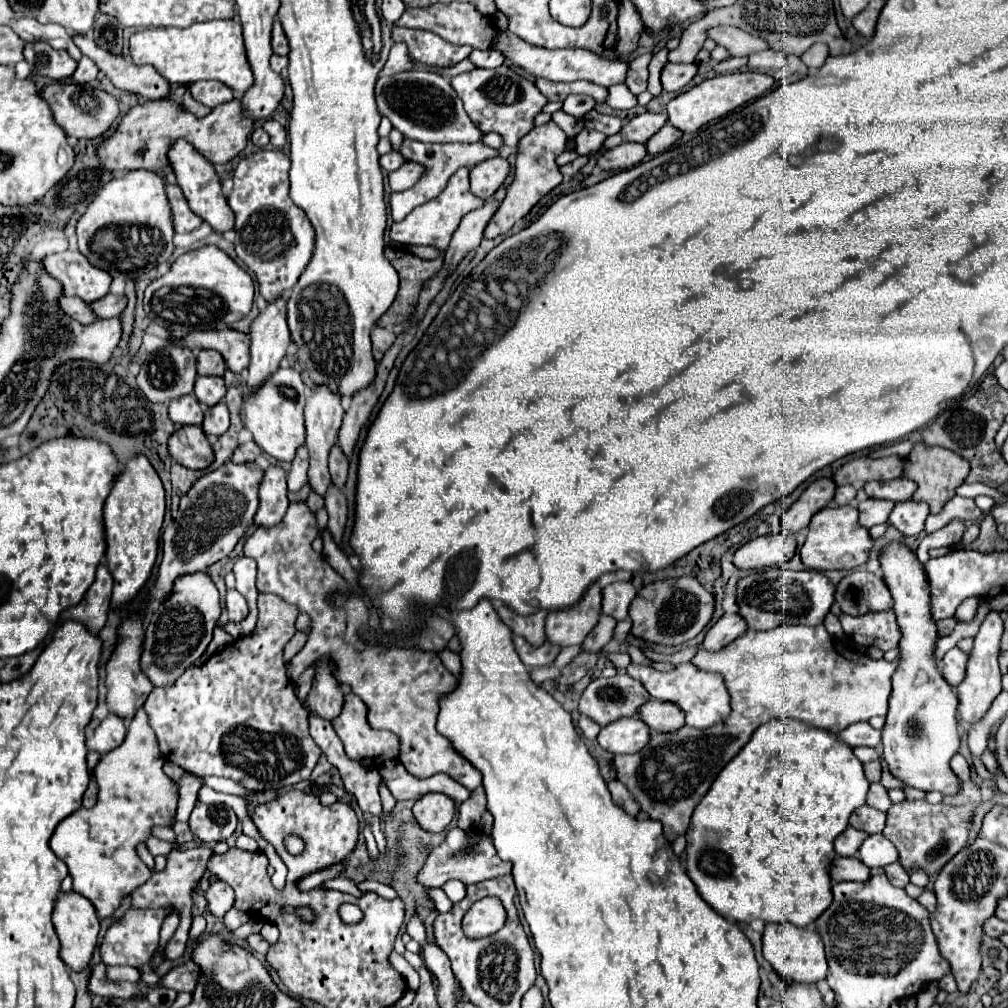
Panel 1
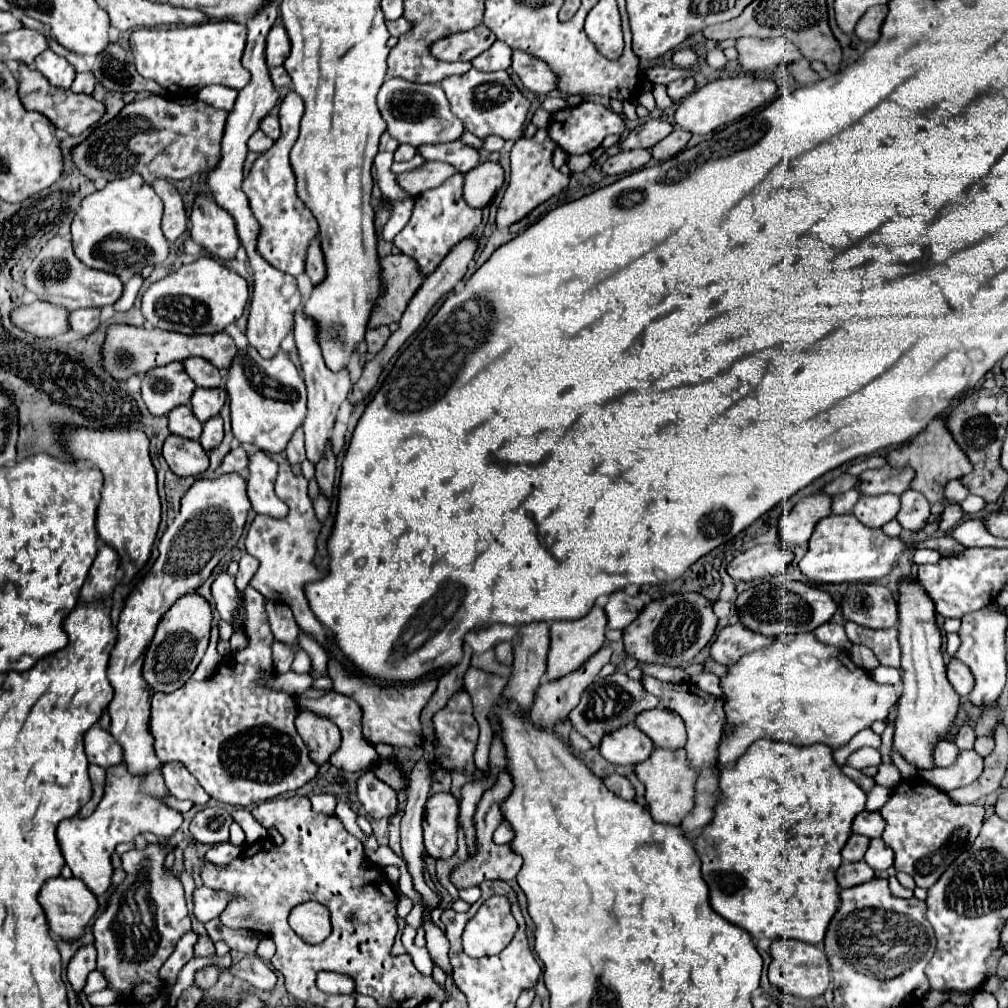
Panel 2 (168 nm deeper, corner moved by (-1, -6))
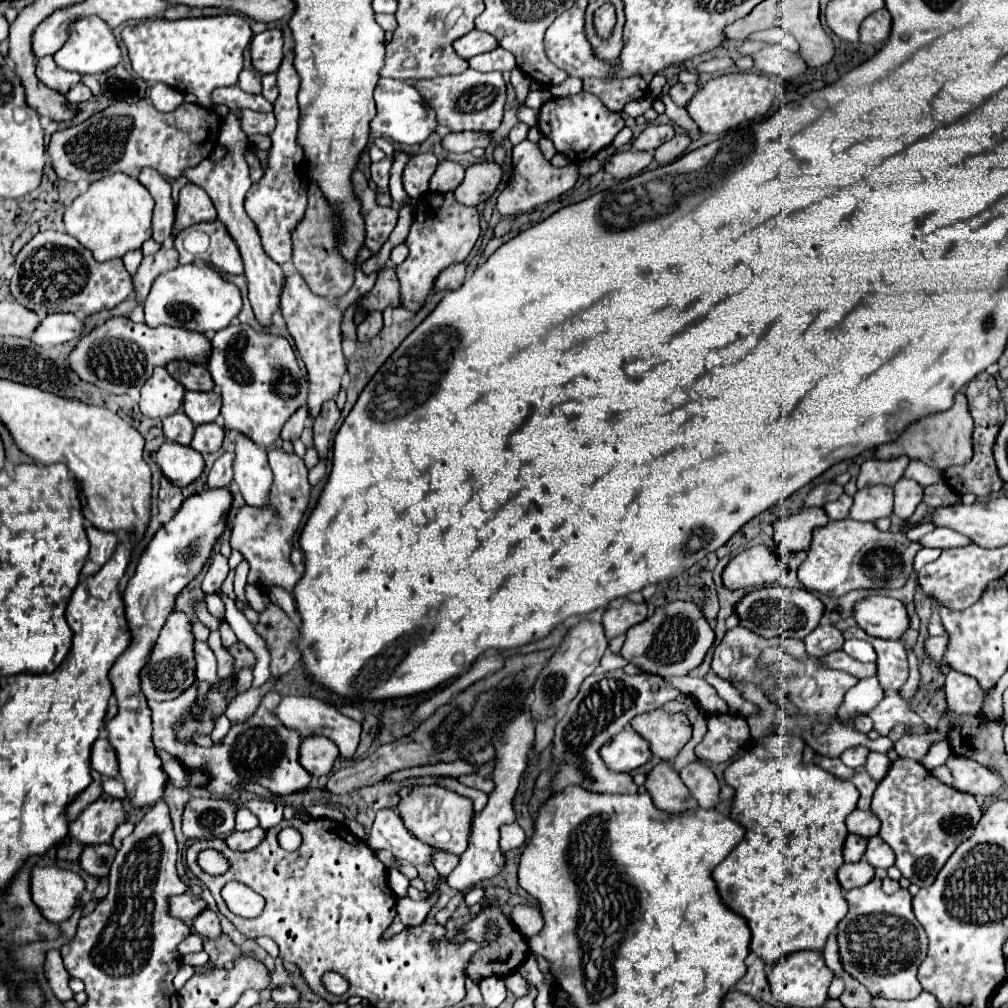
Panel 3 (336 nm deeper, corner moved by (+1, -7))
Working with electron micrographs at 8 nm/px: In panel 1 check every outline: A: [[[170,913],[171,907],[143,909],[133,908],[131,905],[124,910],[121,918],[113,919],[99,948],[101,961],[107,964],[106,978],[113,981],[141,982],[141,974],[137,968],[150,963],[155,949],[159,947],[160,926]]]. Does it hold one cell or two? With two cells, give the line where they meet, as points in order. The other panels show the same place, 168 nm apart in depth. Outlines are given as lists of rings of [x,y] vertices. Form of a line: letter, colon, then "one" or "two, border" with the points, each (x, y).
A: two, border (107, 965), (129, 965), (136, 969)

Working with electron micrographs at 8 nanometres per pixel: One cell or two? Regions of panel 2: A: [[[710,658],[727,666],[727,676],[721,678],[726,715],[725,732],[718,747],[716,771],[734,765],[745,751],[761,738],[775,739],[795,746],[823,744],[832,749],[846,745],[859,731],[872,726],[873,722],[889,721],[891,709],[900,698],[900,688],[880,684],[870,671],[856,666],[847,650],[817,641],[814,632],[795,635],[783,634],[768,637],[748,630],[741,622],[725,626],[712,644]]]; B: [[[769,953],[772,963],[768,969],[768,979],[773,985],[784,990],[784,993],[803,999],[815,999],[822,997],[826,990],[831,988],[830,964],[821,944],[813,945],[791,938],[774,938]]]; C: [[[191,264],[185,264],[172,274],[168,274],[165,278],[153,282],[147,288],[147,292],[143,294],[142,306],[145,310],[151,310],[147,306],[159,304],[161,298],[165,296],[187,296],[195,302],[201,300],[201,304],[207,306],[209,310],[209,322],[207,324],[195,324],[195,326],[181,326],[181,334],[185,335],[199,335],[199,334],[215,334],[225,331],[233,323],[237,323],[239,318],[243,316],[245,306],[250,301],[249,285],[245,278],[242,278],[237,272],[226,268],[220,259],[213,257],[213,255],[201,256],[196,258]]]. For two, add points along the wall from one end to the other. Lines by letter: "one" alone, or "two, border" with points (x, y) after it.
A: two, border (773, 638), (768, 645), (745, 653), (734, 664), (727, 667)
B: one
C: one

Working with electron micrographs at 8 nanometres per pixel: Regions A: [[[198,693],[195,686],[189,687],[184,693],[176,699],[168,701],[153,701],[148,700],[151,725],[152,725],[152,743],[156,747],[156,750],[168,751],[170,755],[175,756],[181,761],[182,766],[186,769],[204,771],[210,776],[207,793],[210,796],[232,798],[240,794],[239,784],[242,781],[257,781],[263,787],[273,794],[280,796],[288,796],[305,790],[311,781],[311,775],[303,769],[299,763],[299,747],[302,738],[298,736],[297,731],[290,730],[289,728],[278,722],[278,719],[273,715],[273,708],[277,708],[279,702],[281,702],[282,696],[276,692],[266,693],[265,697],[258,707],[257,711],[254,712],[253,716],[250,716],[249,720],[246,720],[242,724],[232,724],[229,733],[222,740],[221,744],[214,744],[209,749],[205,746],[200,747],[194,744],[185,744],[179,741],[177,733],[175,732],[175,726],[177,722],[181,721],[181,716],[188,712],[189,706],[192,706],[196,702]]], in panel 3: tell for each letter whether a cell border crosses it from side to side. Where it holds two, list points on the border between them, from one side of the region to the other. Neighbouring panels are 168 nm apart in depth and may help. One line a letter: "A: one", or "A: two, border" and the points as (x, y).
A: one

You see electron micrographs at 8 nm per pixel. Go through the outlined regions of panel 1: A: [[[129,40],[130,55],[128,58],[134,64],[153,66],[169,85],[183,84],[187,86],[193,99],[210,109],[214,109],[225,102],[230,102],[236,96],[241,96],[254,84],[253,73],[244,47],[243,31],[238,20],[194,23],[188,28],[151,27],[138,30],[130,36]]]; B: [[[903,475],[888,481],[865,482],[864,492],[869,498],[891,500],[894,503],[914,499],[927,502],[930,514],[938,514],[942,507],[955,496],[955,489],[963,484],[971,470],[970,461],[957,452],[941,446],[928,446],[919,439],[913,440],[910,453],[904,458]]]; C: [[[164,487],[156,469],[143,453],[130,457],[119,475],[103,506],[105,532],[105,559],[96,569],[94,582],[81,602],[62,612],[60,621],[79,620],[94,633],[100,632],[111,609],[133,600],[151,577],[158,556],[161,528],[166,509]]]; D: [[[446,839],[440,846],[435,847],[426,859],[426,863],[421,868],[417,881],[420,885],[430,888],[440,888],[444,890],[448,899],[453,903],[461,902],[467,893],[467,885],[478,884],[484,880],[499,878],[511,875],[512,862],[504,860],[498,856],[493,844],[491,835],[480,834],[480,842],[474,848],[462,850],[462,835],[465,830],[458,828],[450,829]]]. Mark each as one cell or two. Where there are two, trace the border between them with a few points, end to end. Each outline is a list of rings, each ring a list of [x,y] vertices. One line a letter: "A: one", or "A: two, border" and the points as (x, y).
A: two, border (188, 88), (195, 81), (218, 79), (225, 83), (236, 95)
B: two, border (902, 475), (908, 477), (916, 484), (911, 495), (912, 498)
C: two, border (104, 559), (112, 576), (111, 608)
D: two, border (466, 885), (459, 879), (453, 878), (448, 880), (441, 888)

